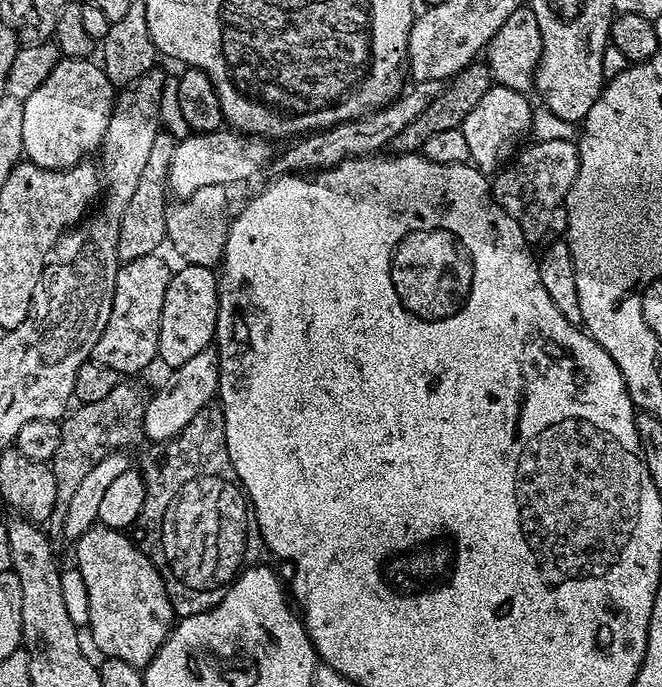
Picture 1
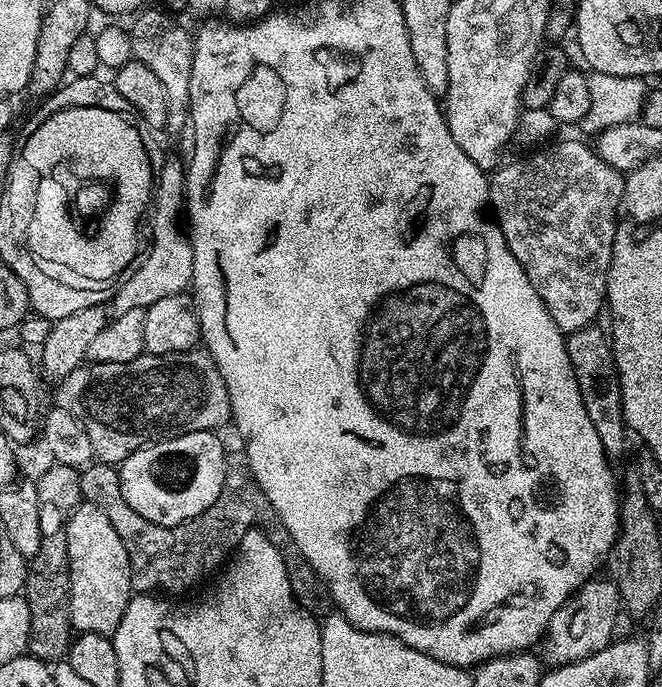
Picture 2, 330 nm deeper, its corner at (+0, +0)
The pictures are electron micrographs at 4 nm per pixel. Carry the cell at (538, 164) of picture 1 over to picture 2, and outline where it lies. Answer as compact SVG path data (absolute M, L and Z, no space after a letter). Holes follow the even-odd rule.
M560 140L557 144L551 144L529 151L532 153L522 157L521 160L512 160L509 164L507 162L501 163L491 173L488 182L488 204L490 212L492 208L491 215L494 217L496 227L500 229L502 238L506 238L506 246L510 246L510 254L514 254L514 258L518 258L518 262L522 266L522 270L526 270L526 278L530 278L530 286L534 286L534 290L538 290L538 298L542 298L546 310L550 310L550 318L554 318L560 331L567 334L593 323L597 319L596 315L602 312L605 307L608 271L610 270L610 258L616 233L616 211L620 208L620 199L624 193L624 176L617 168L606 163L596 152L595 147L588 145L587 148L580 140Z

